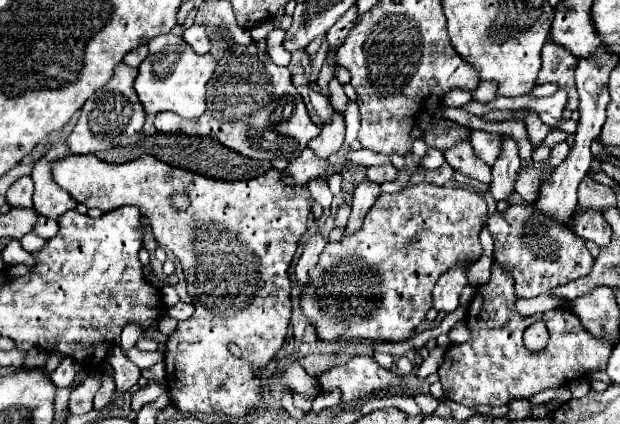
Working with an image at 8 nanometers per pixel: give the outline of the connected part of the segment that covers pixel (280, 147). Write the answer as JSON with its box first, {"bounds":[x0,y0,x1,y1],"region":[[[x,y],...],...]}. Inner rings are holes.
{"bounds":[155,44,319,160],"region":[[[257,44],[231,48],[223,54],[209,80],[207,110],[201,118],[185,120],[173,112],[161,112],[155,116],[155,128],[161,134],[211,136],[223,146],[255,160],[295,160],[307,148],[307,142],[319,134],[319,126],[311,122],[301,94],[291,84],[289,68],[273,64],[269,54],[261,52]]]}

